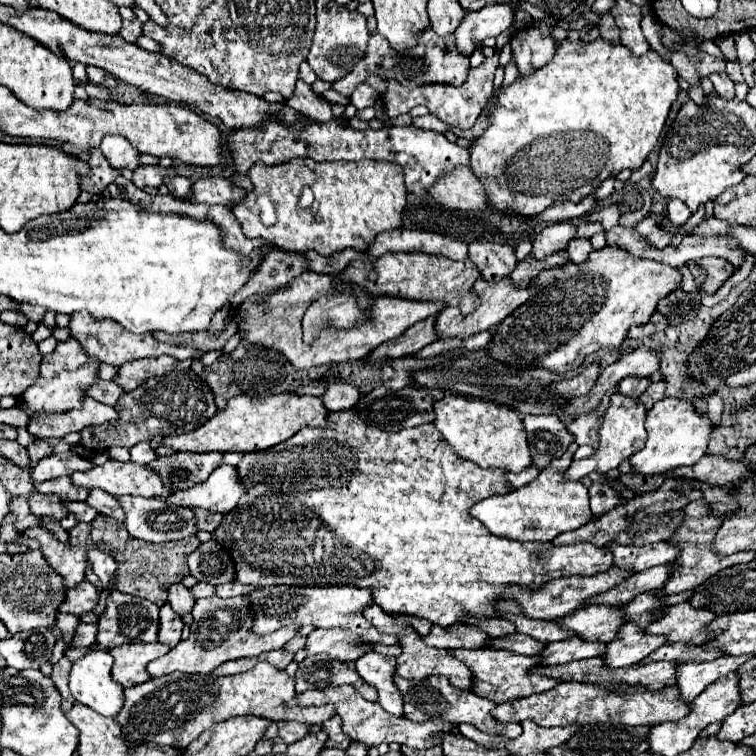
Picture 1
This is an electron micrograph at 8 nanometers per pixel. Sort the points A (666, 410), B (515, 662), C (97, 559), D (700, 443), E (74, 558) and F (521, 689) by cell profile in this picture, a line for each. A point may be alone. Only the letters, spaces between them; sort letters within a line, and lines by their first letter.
A D
B F
C
E

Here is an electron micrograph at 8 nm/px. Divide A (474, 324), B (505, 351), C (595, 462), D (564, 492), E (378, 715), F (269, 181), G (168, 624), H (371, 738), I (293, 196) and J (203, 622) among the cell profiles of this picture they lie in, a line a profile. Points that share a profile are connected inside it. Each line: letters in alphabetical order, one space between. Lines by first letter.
A
B
C
D
E H
F I
G
J

